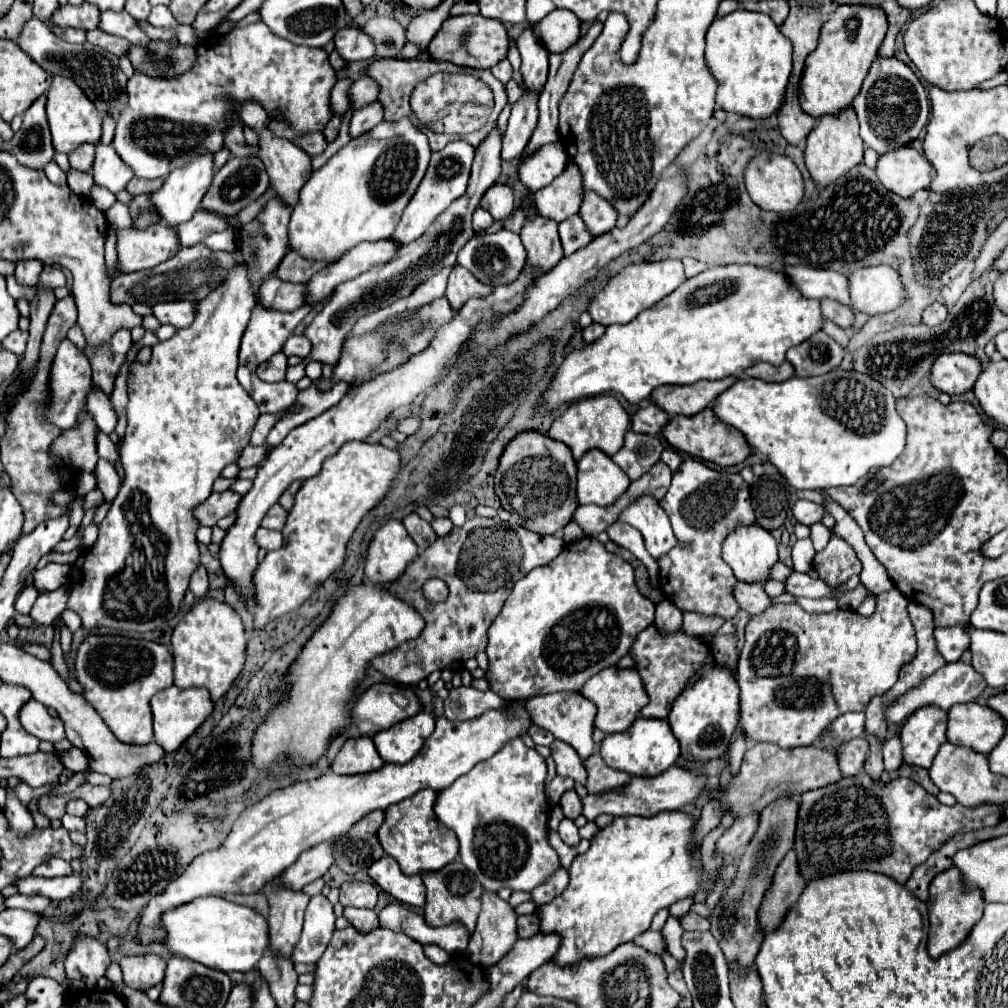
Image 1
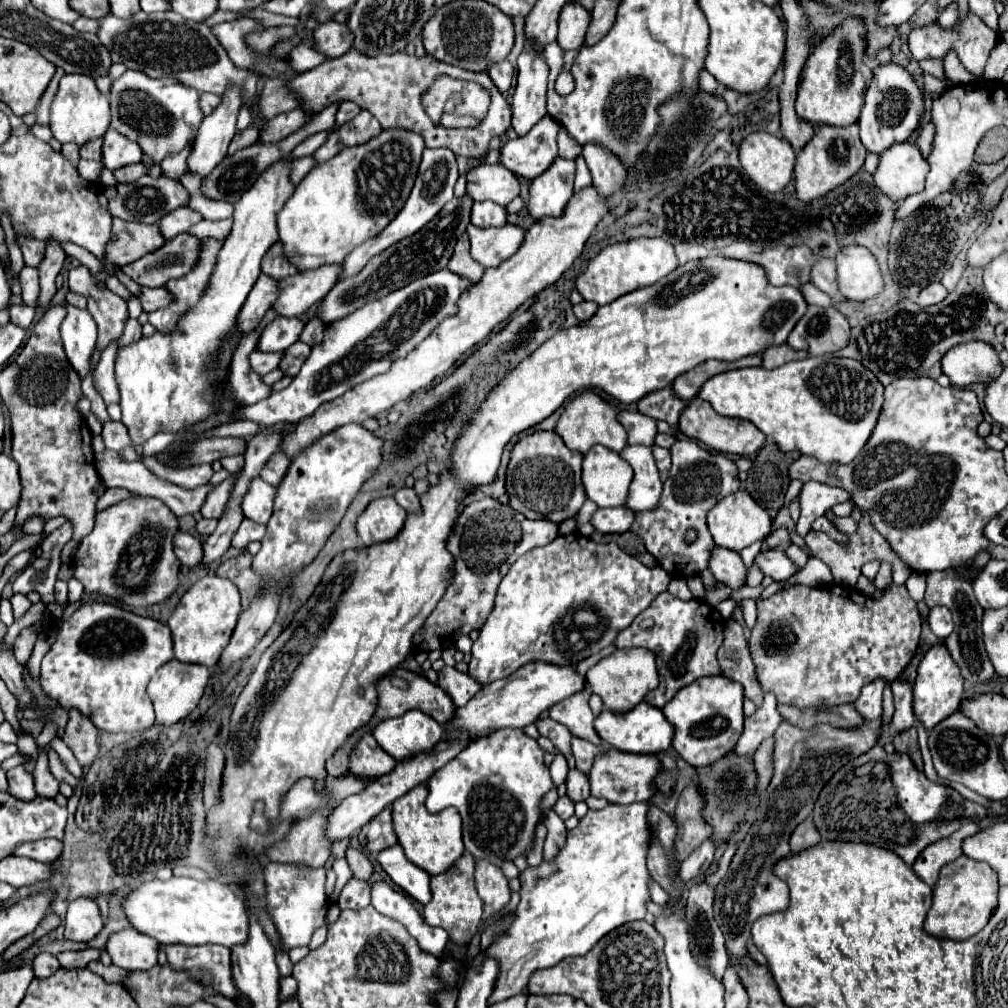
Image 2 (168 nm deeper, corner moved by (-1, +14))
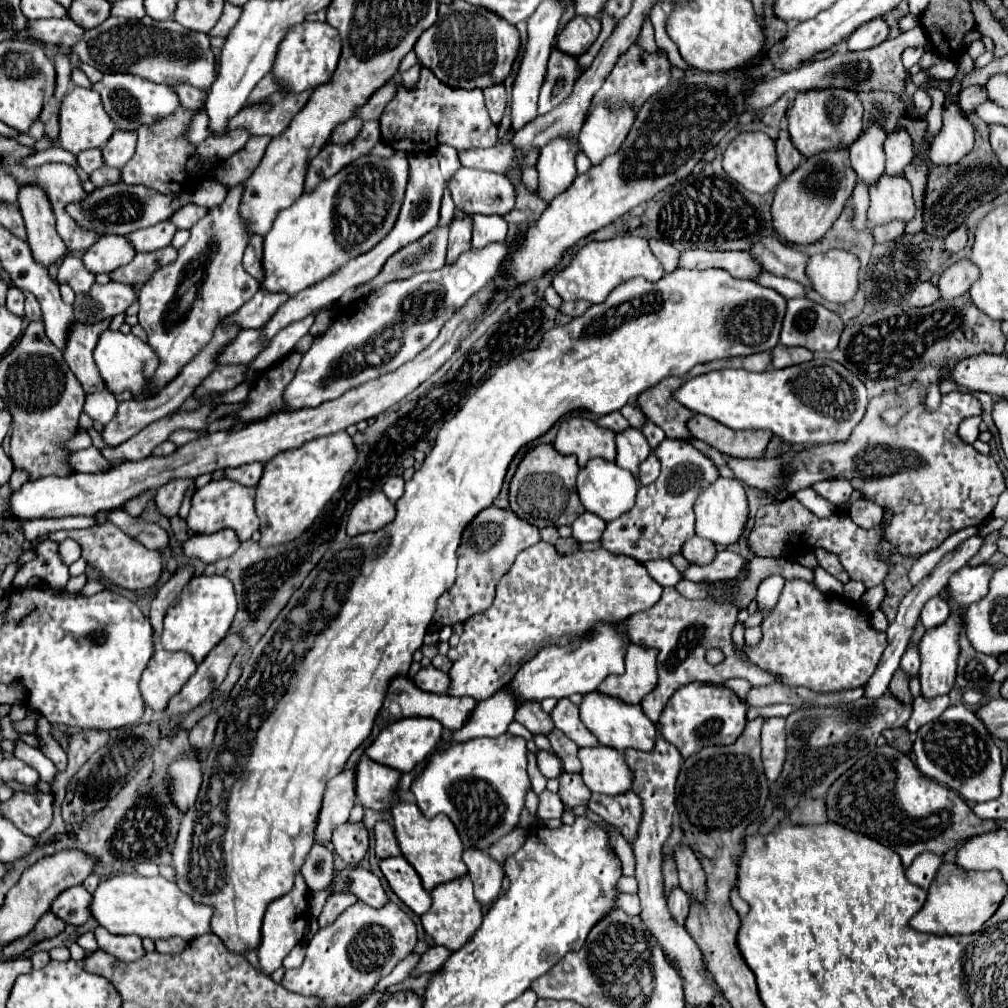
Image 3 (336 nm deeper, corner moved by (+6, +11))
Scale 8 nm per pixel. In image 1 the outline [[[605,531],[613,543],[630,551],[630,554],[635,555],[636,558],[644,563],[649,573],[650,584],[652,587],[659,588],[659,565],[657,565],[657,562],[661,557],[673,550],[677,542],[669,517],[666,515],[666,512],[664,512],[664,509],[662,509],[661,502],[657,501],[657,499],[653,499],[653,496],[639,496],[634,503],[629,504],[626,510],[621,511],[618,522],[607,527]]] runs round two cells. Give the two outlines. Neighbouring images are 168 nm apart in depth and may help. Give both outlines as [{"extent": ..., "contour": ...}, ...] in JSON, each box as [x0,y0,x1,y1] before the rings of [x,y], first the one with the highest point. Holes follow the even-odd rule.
[{"extent":[619,496,676,562],"contour":[[[639,496],[626,510],[621,511],[619,520],[642,533],[646,551],[655,562],[676,546],[669,517],[662,509],[661,502],[653,496]]]},{"extent":[605,520,659,588],"contour":[[[620,520],[607,527],[605,531],[613,543],[630,551],[630,554],[635,555],[644,563],[649,573],[650,584],[652,587],[659,588],[659,565],[653,561],[652,556],[646,551],[642,533]]]}]

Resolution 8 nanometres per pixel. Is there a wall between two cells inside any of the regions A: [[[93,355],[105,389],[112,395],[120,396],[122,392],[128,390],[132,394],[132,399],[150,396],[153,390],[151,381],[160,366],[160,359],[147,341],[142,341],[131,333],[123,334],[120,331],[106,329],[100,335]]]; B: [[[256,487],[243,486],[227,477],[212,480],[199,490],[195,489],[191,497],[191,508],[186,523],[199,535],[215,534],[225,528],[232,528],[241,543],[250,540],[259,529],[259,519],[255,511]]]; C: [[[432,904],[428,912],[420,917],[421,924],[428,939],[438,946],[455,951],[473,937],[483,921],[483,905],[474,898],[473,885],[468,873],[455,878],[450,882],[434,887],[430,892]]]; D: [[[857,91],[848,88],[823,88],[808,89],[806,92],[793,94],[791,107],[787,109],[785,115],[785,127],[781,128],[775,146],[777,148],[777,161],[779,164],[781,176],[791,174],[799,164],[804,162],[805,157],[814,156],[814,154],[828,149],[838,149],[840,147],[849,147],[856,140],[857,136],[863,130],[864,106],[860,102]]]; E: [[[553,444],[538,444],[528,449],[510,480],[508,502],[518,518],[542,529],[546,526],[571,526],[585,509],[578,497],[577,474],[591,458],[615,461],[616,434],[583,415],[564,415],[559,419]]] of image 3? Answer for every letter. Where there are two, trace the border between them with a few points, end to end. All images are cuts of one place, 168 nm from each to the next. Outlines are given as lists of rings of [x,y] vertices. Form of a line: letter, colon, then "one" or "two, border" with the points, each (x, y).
A: one
B: one
C: one
D: two, border (785, 126), (791, 142), (804, 157)
E: two, border (553, 444), (557, 451), (563, 454), (572, 454), (580, 468)

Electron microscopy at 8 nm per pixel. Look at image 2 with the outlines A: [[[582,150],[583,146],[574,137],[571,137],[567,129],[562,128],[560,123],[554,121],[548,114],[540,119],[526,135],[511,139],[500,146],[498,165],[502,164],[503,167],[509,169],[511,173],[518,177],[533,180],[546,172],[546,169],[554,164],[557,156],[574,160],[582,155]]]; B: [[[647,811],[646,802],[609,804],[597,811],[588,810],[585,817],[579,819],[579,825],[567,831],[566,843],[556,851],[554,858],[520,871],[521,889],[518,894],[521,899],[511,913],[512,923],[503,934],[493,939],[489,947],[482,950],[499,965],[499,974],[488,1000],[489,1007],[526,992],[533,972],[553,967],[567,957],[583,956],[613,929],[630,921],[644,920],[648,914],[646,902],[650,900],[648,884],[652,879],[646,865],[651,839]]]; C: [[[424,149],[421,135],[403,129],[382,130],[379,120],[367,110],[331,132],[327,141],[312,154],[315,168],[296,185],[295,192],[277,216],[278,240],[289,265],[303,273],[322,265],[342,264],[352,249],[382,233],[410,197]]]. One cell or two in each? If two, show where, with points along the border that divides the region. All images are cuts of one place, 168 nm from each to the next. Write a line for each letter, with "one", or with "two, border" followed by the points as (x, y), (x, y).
A: two, border (561, 127), (556, 137), (556, 147), (559, 155)
B: one
C: two, border (381, 129), (376, 136), (369, 140), (345, 147), (327, 160), (316, 164)

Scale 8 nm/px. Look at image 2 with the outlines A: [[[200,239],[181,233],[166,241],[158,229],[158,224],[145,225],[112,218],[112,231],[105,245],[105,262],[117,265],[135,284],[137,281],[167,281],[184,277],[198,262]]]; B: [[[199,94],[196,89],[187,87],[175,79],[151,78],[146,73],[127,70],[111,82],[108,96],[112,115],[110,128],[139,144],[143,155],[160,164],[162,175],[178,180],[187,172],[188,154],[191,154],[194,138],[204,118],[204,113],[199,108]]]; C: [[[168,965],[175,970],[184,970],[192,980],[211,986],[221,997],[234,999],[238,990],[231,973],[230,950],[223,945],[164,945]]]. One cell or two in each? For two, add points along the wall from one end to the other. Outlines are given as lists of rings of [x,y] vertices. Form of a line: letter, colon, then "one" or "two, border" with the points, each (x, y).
A: two, border (166, 242), (151, 252), (120, 267)
B: two, border (193, 140), (190, 139), (176, 152), (167, 154), (160, 163)
C: one

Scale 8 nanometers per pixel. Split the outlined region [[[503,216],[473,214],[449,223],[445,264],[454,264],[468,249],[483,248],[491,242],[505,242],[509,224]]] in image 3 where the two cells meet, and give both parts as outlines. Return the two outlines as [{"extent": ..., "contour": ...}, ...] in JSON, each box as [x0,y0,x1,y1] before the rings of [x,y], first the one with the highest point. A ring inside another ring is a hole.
[{"extent":[471,214,508,249],"contour":[[[473,214],[471,249],[483,248],[491,242],[505,242],[508,226],[503,216]]]},{"extent":[445,216,472,264],"contour":[[[465,216],[462,220],[455,219],[449,223],[449,240],[445,264],[454,264],[463,252],[471,249],[472,219]]]}]

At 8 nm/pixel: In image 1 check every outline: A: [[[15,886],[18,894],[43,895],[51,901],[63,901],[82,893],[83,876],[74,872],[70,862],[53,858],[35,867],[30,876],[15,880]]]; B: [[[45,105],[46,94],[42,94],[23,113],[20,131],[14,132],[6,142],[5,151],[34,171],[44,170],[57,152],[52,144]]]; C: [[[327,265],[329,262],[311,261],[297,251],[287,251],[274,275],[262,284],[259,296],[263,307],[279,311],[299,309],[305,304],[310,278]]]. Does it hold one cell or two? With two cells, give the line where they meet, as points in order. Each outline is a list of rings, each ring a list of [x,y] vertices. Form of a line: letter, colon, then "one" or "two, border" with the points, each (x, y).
A: two, border (75, 873), (52, 877), (32, 874)
B: one
C: two, border (273, 275), (286, 281), (305, 281), (307, 283)

